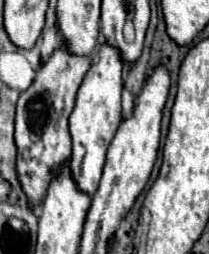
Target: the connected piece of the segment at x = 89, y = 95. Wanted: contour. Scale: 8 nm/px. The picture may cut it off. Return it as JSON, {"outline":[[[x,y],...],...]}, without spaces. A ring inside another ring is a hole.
{"outline":[[[100,42],[100,60],[90,66],[86,72],[78,96],[74,112],[70,114],[70,136],[72,136],[72,160],[70,160],[70,174],[72,180],[78,184],[78,190],[92,196],[98,190],[98,182],[102,176],[102,168],[106,162],[106,148],[118,130],[122,120],[120,108],[120,94],[122,94],[122,60],[120,52],[106,42]]]}

